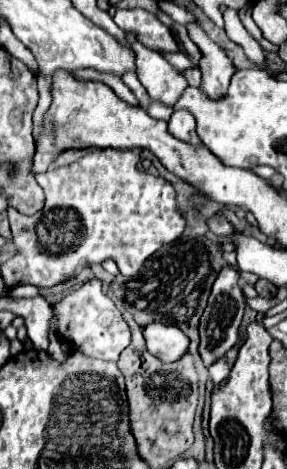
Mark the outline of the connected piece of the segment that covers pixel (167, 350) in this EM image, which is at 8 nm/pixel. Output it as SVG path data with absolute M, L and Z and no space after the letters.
M149 323L143 329L143 337L151 355L161 359L163 363L177 361L189 347L189 337L175 325Z

